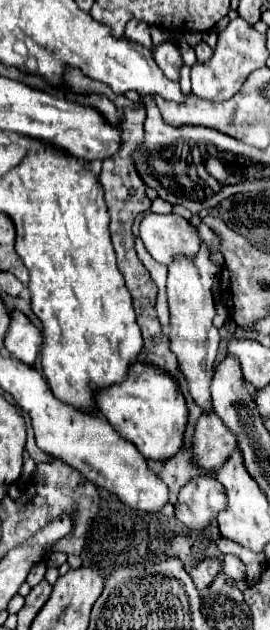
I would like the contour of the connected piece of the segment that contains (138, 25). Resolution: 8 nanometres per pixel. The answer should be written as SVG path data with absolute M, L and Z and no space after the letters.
M135 18L130 20L125 27L124 36L142 44L142 46L146 46L146 48L152 48L150 25L142 22L142 20Z

